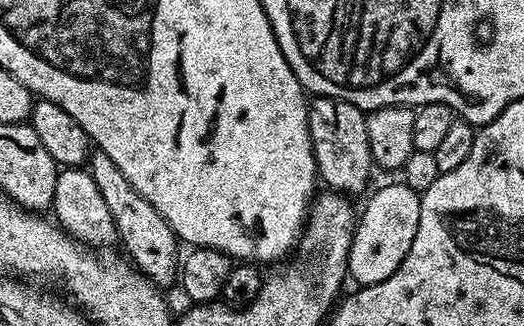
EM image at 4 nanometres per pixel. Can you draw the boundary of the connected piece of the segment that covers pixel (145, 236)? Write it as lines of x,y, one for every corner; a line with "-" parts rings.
95,150
91,154
88,170
92,181
96,181
96,189
100,189
100,194
112,212
112,221
118,230
118,243
130,262
138,268
141,275
154,282
155,287
167,289
166,287
175,286
180,270
180,240
168,221
164,221
164,217
156,213
151,203
144,201
144,197
140,197
140,193
132,189
128,177
124,177
124,173
116,169
112,157
108,157
103,151

